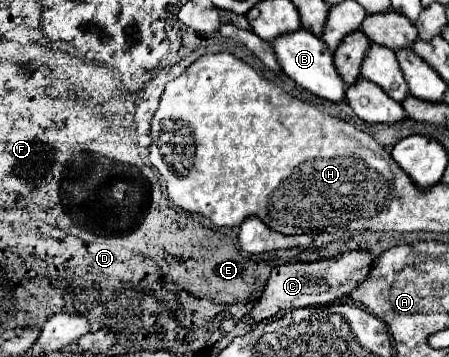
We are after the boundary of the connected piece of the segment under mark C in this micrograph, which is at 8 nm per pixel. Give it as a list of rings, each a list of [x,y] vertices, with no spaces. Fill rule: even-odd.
[[[352,251],[342,253],[332,259],[322,259],[314,263],[290,263],[276,267],[270,275],[270,281],[258,299],[258,303],[252,307],[250,321],[262,321],[278,315],[278,311],[290,311],[298,307],[312,307],[312,305],[324,305],[332,303],[334,299],[348,295],[362,279],[366,279],[370,271],[372,257],[368,251]]]

